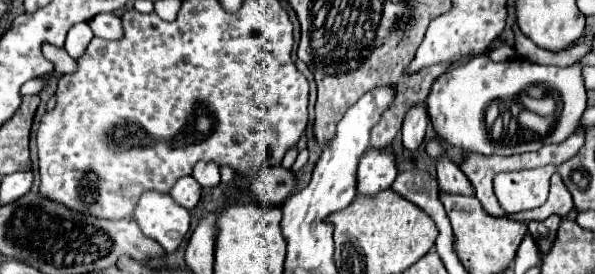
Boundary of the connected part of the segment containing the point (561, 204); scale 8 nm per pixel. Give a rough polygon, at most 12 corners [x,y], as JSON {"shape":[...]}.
{"shape":[[551,177],[545,205],[509,215],[517,221],[565,217],[573,209],[571,193],[561,177]]}

